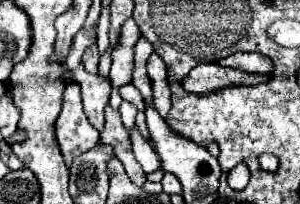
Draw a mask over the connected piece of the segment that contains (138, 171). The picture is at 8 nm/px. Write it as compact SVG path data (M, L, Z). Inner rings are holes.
M111 106L105 108L105 130L101 132L101 142L113 146L115 156L121 160L121 164L125 166L129 178L133 184L143 186L145 182L145 172L143 168L137 164L133 150L131 150L131 140L129 140L129 132L125 130L121 116L117 110L113 110Z

